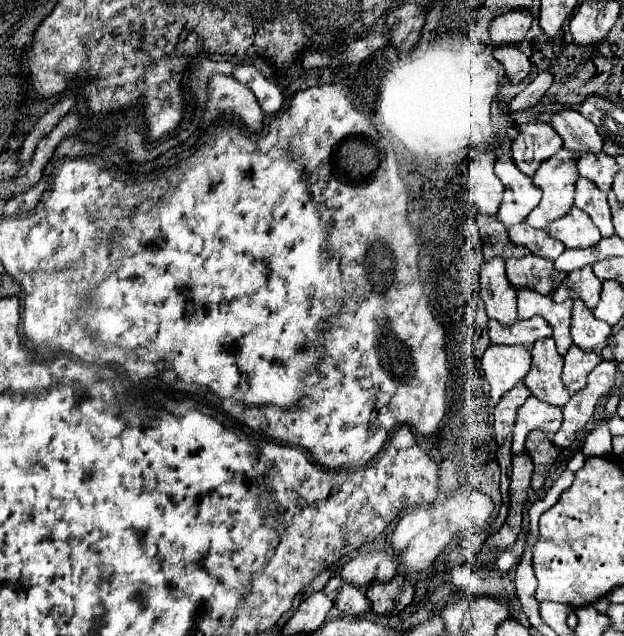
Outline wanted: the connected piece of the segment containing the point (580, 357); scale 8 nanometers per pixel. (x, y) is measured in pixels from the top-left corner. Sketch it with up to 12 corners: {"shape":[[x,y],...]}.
{"shape":[[571,346],[565,354],[563,384],[577,392],[603,360],[597,352]]}

